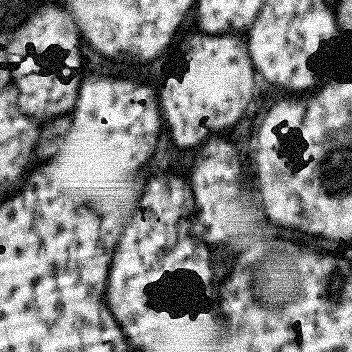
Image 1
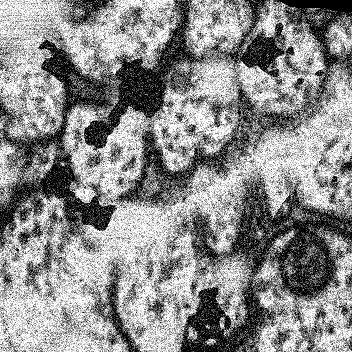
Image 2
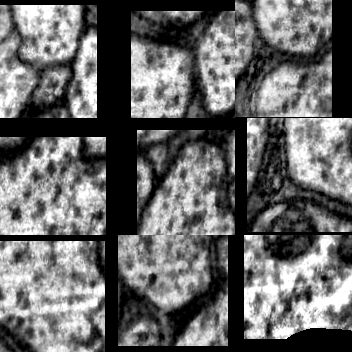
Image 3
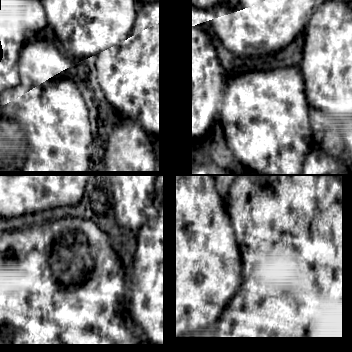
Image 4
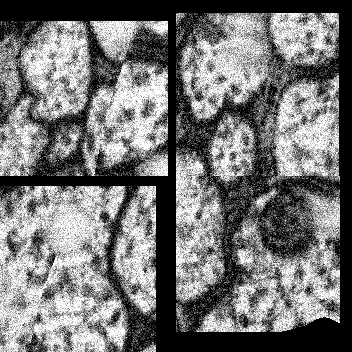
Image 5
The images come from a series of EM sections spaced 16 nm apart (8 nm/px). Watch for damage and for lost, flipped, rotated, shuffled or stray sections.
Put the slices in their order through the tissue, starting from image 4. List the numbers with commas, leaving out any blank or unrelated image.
4, 1, 3, 2, 5

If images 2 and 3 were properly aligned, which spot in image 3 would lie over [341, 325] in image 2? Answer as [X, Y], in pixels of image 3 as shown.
[319, 292]

